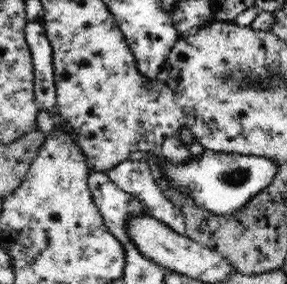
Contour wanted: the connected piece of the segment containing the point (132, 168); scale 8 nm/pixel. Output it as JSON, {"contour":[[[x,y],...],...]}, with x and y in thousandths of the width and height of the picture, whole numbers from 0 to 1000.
{"contour":[[[446,560],[415,574],[376,602],[373,620],[418,669],[474,690],[516,732],[523,761],[571,782],[627,827],[648,831],[648,775],[634,739],[578,701],[502,560]]]}

